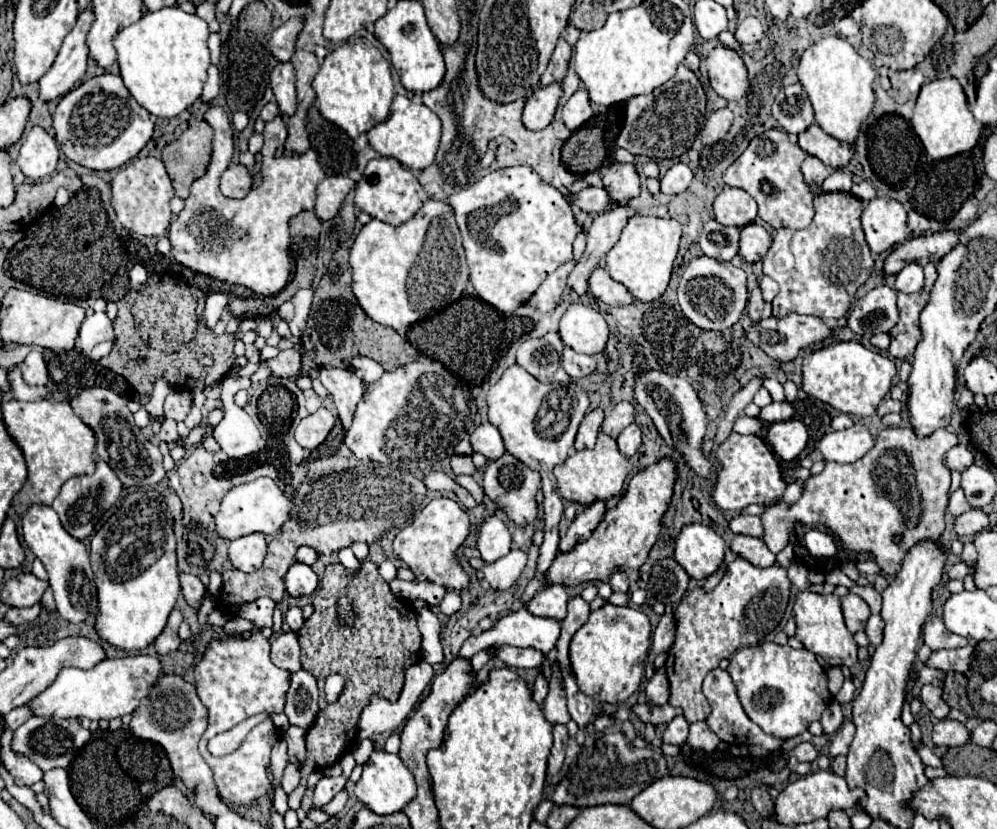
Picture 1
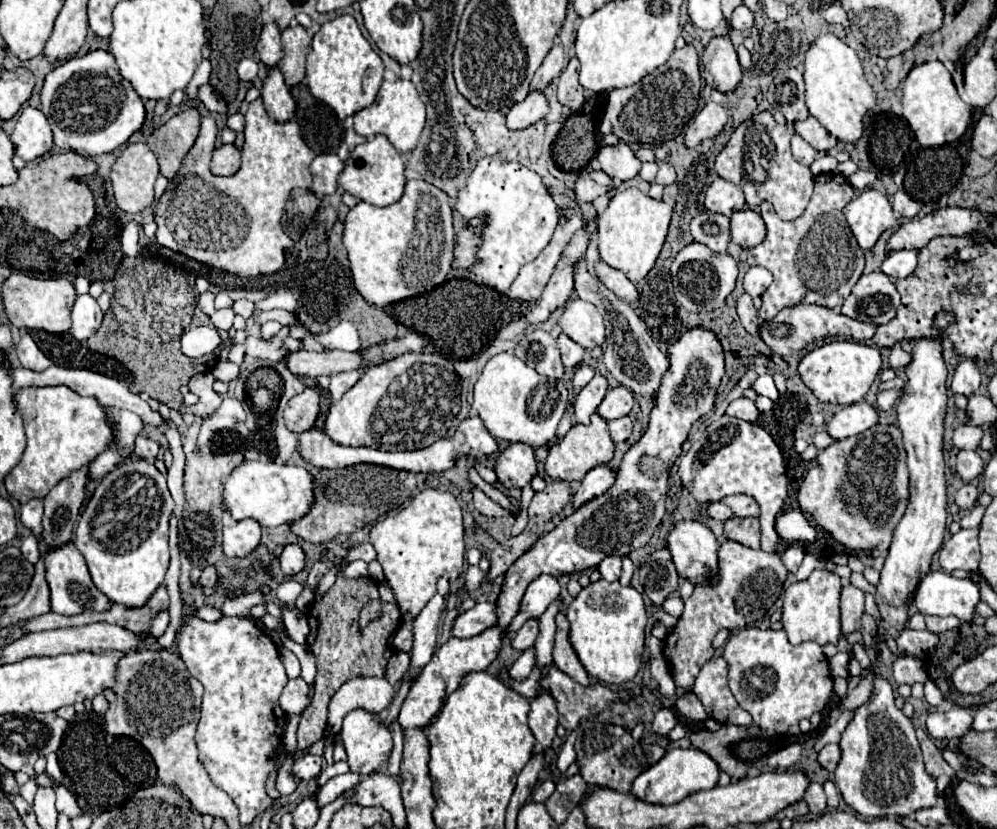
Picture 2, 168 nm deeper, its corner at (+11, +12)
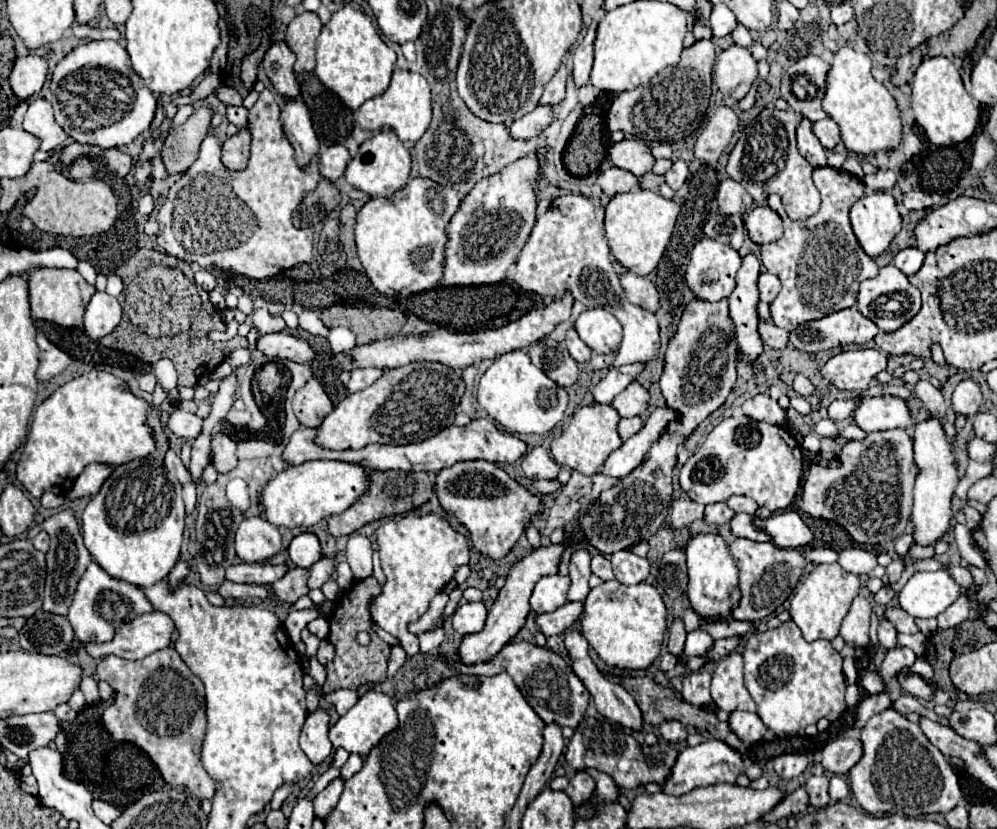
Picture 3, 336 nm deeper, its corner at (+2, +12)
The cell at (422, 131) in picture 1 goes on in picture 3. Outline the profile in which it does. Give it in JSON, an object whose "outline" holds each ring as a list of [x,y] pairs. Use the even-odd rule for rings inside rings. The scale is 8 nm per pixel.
{"outline":[[[396,69],[392,75],[392,81],[388,85],[388,89],[382,95],[376,95],[372,99],[368,99],[356,115],[356,123],[362,129],[368,131],[378,131],[378,129],[392,129],[400,141],[410,141],[416,143],[424,131],[428,129],[432,119],[432,107],[430,107],[430,87],[428,81],[420,75],[420,73],[412,73],[412,71],[402,71]]]}

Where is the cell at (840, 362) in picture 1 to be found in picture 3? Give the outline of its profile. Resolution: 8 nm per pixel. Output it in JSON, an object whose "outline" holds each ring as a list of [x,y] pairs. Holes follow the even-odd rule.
{"outline":[[[878,349],[844,351],[822,367],[822,375],[838,389],[864,391],[870,379],[886,369],[886,363],[888,355],[880,353]]]}

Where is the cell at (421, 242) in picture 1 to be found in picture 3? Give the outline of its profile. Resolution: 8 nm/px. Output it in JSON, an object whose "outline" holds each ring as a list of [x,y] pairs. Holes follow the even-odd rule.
{"outline":[[[410,179],[404,189],[392,193],[390,197],[372,197],[360,211],[356,223],[356,245],[362,267],[372,281],[372,285],[384,295],[414,295],[428,291],[438,285],[442,279],[444,263],[444,243],[446,243],[446,225],[450,217],[458,211],[460,199],[458,193],[450,187],[438,185],[430,179]]]}

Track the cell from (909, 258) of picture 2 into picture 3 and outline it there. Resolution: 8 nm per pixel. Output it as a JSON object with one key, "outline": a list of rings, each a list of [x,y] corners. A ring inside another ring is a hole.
{"outline":[[[906,247],[900,249],[894,257],[894,265],[904,273],[904,275],[914,275],[924,261],[924,253],[918,247]]]}

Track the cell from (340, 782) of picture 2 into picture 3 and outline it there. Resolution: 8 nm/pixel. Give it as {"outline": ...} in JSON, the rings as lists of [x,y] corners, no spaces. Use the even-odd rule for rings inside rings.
{"outline":[[[352,753],[352,755],[348,757],[348,761],[344,763],[344,767],[342,767],[342,779],[346,781],[346,779],[350,779],[350,775],[358,773],[358,771],[362,769],[362,763],[364,763],[362,755],[358,755],[358,753]]]}

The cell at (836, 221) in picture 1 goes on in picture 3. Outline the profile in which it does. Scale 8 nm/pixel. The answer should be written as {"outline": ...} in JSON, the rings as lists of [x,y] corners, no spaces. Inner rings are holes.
{"outline":[[[816,167],[812,179],[822,195],[822,205],[820,211],[806,221],[792,221],[786,215],[780,197],[768,197],[768,205],[784,221],[784,235],[774,243],[762,245],[760,253],[762,265],[782,281],[780,295],[770,303],[770,315],[774,325],[786,331],[794,331],[802,323],[852,307],[856,303],[860,281],[878,275],[874,259],[858,245],[848,219],[852,203],[864,197],[864,183],[854,175],[832,167]]]}

